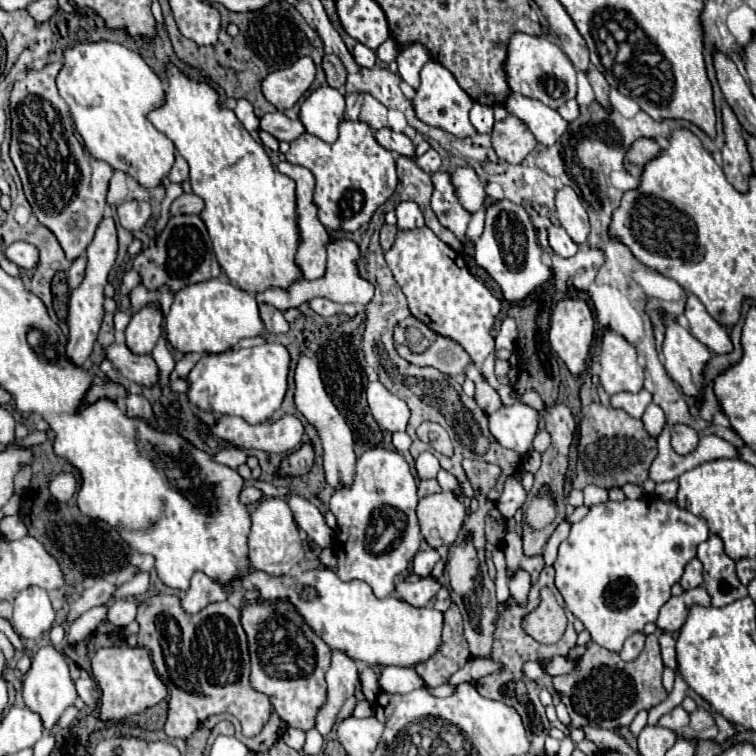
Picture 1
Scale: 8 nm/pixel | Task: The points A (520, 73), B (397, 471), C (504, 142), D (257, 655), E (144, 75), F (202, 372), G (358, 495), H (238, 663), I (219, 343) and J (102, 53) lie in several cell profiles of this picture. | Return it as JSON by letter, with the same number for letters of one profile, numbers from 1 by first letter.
{"A":1,"B":2,"C":3,"D":4,"E":5,"F":6,"G":2,"H":7,"I":8,"J":5}

